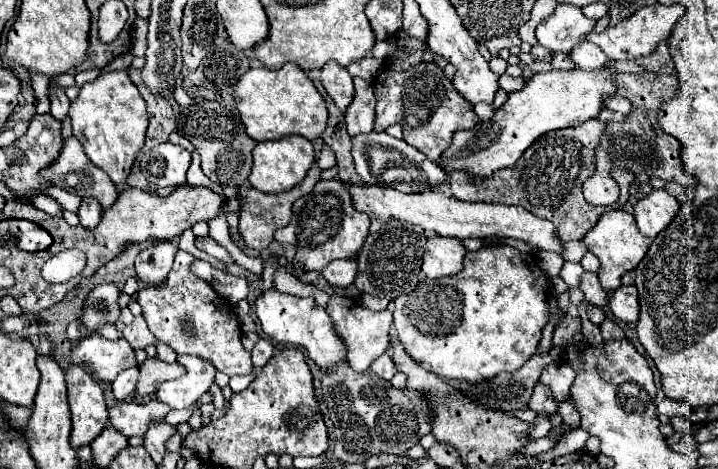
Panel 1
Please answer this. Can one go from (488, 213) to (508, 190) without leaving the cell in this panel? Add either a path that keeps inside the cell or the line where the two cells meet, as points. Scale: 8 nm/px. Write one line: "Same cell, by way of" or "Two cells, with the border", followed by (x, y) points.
Two cells, with the border (447, 189), (455, 199), (461, 200), (463, 203), (500, 203), (521, 206), (534, 214), (534, 216), (553, 222)

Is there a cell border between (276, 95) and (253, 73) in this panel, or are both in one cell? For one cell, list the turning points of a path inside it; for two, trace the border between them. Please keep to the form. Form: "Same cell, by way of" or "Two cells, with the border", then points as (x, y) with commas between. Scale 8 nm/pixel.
Same cell, by way of (263, 87)

